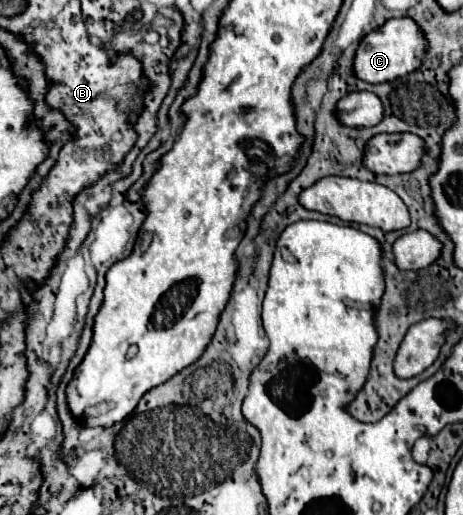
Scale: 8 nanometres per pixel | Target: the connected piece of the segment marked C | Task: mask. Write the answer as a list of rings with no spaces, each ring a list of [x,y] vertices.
[[[405,16],[405,18],[397,18],[397,20],[387,20],[381,28],[367,34],[363,38],[361,46],[357,48],[355,74],[361,80],[371,82],[371,84],[393,82],[397,78],[403,78],[407,74],[419,70],[425,52],[427,52],[425,32],[421,30],[421,26],[413,18]]]

